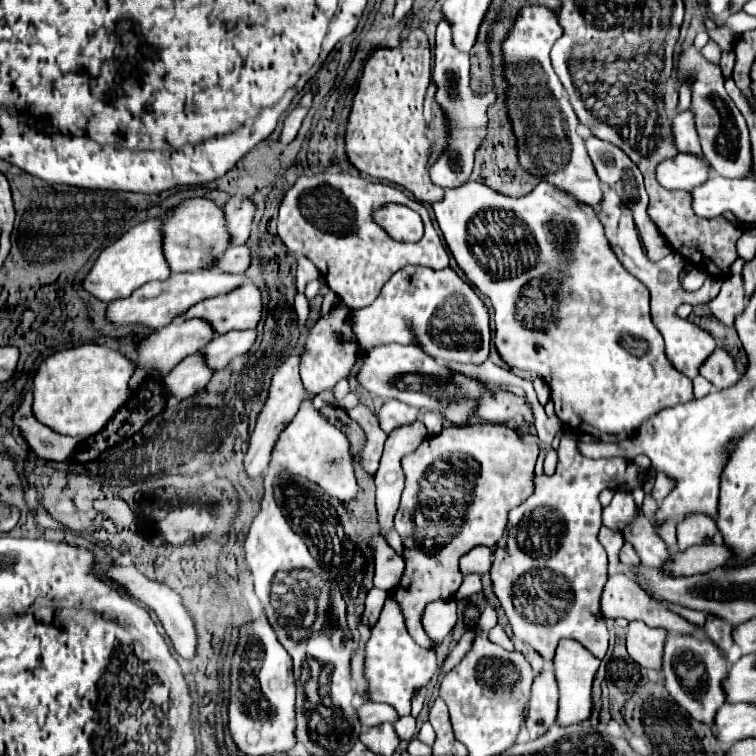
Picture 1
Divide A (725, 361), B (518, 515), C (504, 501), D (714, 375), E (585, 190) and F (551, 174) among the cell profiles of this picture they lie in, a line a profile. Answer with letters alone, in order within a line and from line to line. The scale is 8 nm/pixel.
A D
B
C
E F

